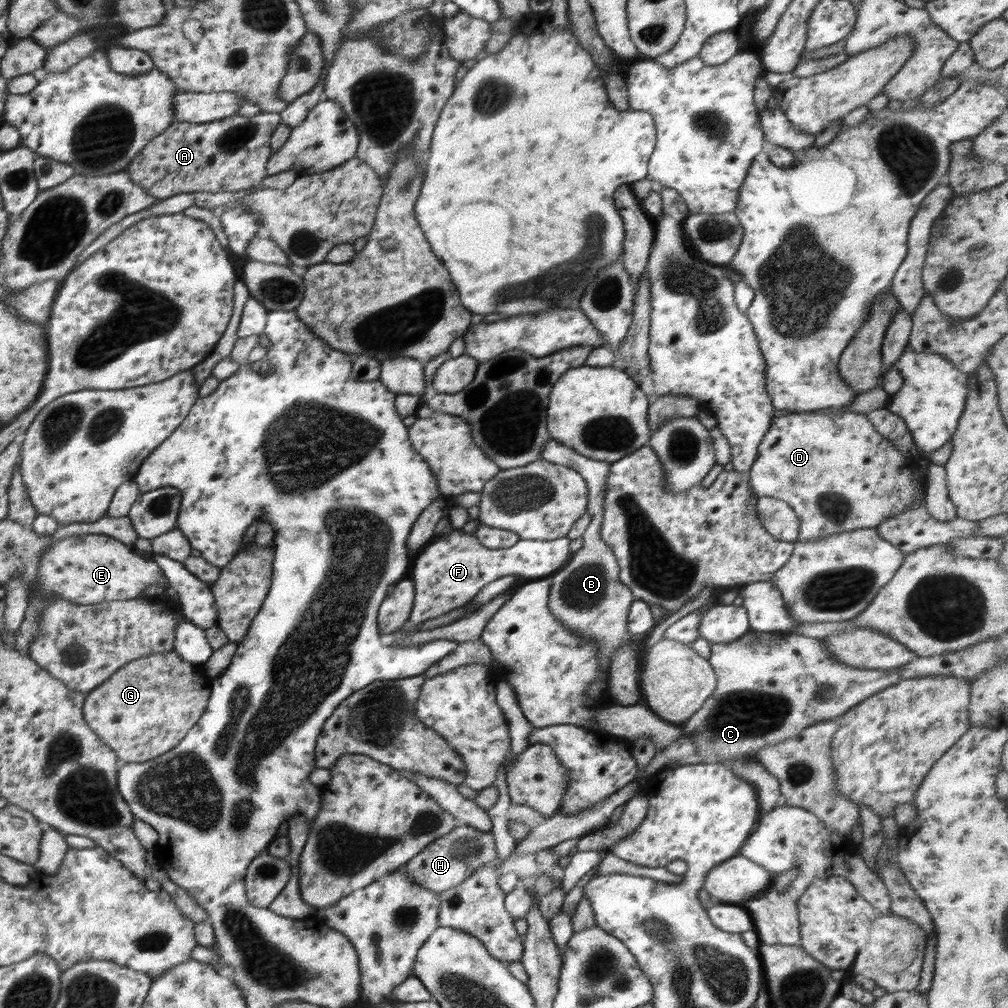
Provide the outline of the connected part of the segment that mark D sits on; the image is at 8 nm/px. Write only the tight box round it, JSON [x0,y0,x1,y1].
[747,413,922,542]

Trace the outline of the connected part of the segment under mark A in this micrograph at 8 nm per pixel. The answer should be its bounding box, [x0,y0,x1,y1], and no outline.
[126,102,280,199]

